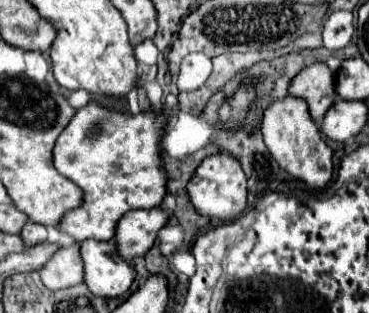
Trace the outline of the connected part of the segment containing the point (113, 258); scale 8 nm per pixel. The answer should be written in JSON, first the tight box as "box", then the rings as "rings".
{"box":[81,239,135,297],"rings":[[[87,239],[81,243],[81,257],[85,265],[85,285],[91,289],[95,297],[119,297],[123,295],[135,277],[135,269],[131,263],[125,263],[117,257],[113,241],[95,241]]]}

